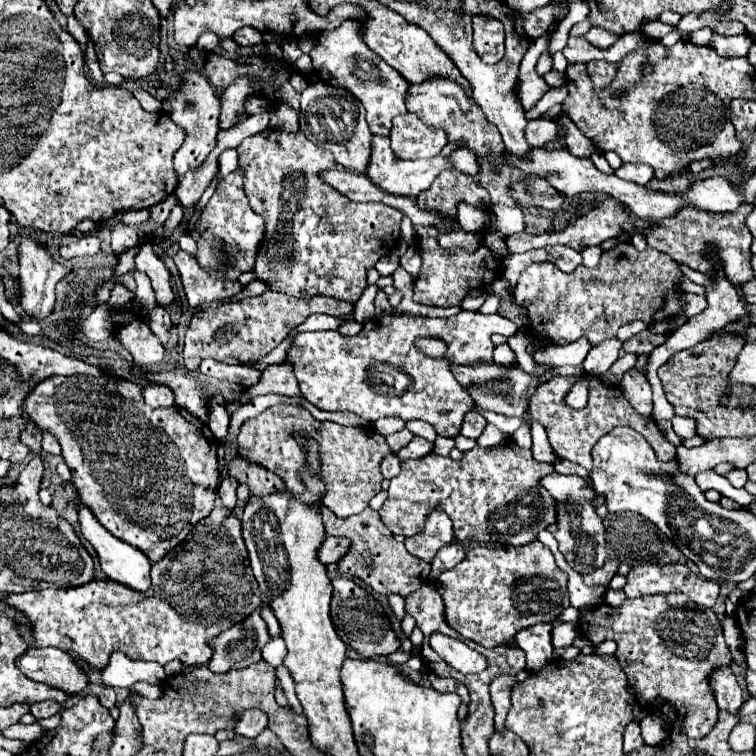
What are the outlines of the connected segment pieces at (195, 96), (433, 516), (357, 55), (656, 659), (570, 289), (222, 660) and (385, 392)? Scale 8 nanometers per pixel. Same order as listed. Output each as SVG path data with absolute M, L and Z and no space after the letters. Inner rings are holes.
M197 70L183 74L185 84L181 86L177 96L169 96L169 102L173 108L163 108L167 114L171 114L171 120L175 120L185 130L185 142L181 150L175 154L175 170L179 176L185 176L187 172L199 168L207 154L215 148L215 136L219 132L217 120L219 120L219 100L213 90L213 86L203 78ZM193 106L193 108L187 108Z
M431 512L425 522L425 530L419 536L407 538L405 548L413 556L431 562L435 552L439 548L451 544L451 540L453 540L453 528L451 528L449 516L443 512Z
M357 20L343 22L333 32L323 32L319 36L319 44L309 52L313 60L315 72L319 72L321 80L339 88L349 90L353 96L361 100L361 104L367 110L367 122L375 136L387 138L391 134L391 122L395 116L407 112L407 88L411 86L395 68L391 68L385 60L379 60L367 44L363 44L363 38L359 36L361 24Z
M679 592L625 600L623 606L619 608L611 608L609 604L601 602L599 606L587 610L579 618L579 630L595 646L605 640L617 642L615 658L619 660L623 672L627 674L629 684L637 690L637 700L643 708L651 710L657 704L673 704L675 714L677 714L677 720L673 722L673 726L679 726L689 738L703 738L715 726L719 710L715 704L715 694L711 692L711 684L709 684L711 672L715 672L715 668L731 666L731 652L725 644L719 618L713 610L699 608L685 594L679 594Z
M619 242L615 248L603 252L597 268L581 264L575 272L563 272L553 262L531 264L517 282L515 300L529 316L529 338L533 342L547 340L565 346L587 338L591 346L597 346L615 338L623 324L635 320L653 324L683 312L685 292L679 286L681 278L685 274L671 256L651 246L639 252L629 242Z
M257 608L257 612L251 612L251 616L247 616L247 620L231 626L227 632L221 632L219 636L215 636L215 640L209 640L209 646L213 650L209 670L229 672L233 668L247 668L253 662L261 660L261 648L267 642L267 624L261 618L261 608Z
M461 312L461 314L453 316L453 318L427 318L427 316L411 316L411 314L389 314L389 316L379 316L379 318L375 316L375 318L371 318L371 320L367 320L367 322L363 324L363 330L361 330L357 336L351 336L351 338L341 336L341 334L335 332L335 330L331 330L331 332L303 332L303 334L297 334L295 340L293 340L293 344L291 344L291 348L287 350L285 364L289 364L289 366L293 368L295 378L297 378L297 382L299 382L299 388L301 388L301 394L303 394L311 404L315 404L315 406L321 408L321 410L349 410L349 412L353 412L353 414L357 414L357 416L361 416L363 420L369 420L369 422L379 420L381 416L399 416L399 418L405 420L405 422L409 422L409 420L425 420L425 422L429 422L429 424L437 430L439 436L455 438L455 436L459 434L459 430L461 430L463 416L475 406L475 402L473 402L473 398L471 398L471 394L469 394L469 388L463 388L463 386L455 380L455 376L451 374L449 362L455 362L455 364L491 364L491 360L493 360L493 350L495 350L495 346L493 346L493 342L491 342L491 334L495 334L495 332L499 332L499 334L503 334L503 336L513 336L513 334L517 332L517 326L515 326L511 320L507 320L505 316L499 316L499 314L481 314L481 312ZM417 336L439 336L439 338L443 338L443 340L447 342L447 358L449 358L449 362L445 362L445 360L433 360L433 358L417 352L415 346L413 346L413 340L415 340Z

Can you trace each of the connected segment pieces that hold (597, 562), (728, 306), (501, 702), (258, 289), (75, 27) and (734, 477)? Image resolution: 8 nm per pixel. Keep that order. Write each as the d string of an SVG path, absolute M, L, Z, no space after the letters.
M549 474L541 480L541 486L545 486L551 496L559 502L559 514L557 514L557 526L555 538L559 542L559 552L565 556L567 564L581 574L595 572L601 568L607 560L607 544L605 544L605 528L603 520L595 514L595 508L587 502L593 496L593 488L587 486L585 480L579 476L563 476L563 474Z
M719 270L719 274L717 274L717 278L715 278L715 284L713 284L711 288L705 288L705 292L707 292L707 302L709 302L707 310L701 312L699 316L689 318L689 322L685 322L679 330L671 332L671 336L667 338L667 342L665 342L663 346L655 348L655 350L649 354L649 360L647 360L647 366L645 366L645 376L647 376L647 380L649 380L651 386L653 386L653 406L655 406L655 408L653 408L653 418L655 418L657 422L659 422L659 420L671 420L671 418L675 416L675 410L671 408L671 404L669 404L667 398L665 398L661 380L659 380L659 376L657 376L657 368L659 368L663 362L667 362L675 352L679 352L679 350L683 350L683 348L691 348L691 346L695 346L697 342L703 342L705 338L711 338L713 334L723 332L723 328L727 328L727 324L735 324L735 320L743 320L743 316L747 316L745 304L741 302L737 290L727 282L727 278L723 276L721 270Z
M499 676L497 682L491 682L491 700L495 708L495 730L505 728L505 716L509 712L509 692L515 686L513 676Z
M253 280L253 282L249 282L247 286L243 286L243 292L239 292L239 296L231 296L231 298L233 298L233 300L241 300L241 298L247 298L247 296L259 296L259 294L263 294L265 290L269 290L265 282L261 284L261 280Z
M69 16L69 18L67 18L67 32L79 42L81 50L87 52L87 34L85 34L85 30L79 26L79 22L75 20L75 16Z
M733 468L725 474L725 478L735 486L735 488L743 488L745 482L747 482L747 472L745 470L739 470L739 468Z

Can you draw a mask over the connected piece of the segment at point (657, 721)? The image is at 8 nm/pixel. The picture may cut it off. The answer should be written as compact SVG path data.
M649 714L641 720L641 734L643 734L645 744L649 744L649 746L657 746L667 736L663 720L655 714Z

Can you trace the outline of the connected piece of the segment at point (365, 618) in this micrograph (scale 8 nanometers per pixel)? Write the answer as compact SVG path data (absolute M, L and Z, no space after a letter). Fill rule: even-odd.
M333 578L333 600L331 600L331 620L337 630L337 636L351 648L355 650L361 658L381 658L399 648L399 640L395 632L389 628L387 616L381 608L381 604L369 596L365 590L361 590L355 582L347 578Z

